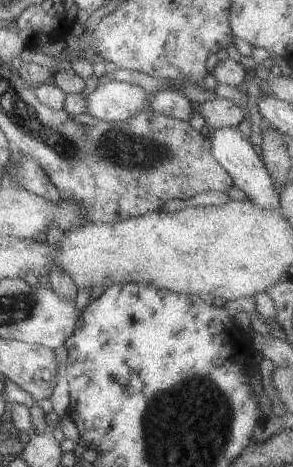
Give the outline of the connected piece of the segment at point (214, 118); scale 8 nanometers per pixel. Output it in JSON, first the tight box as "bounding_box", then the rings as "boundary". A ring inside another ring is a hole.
{"bounding_box":[191,94,244,130],"boundary":[[[216,94],[211,101],[198,103],[192,101],[191,105],[205,119],[206,125],[214,130],[222,127],[236,127],[244,120],[244,111],[238,106],[242,102],[232,102]]]}

